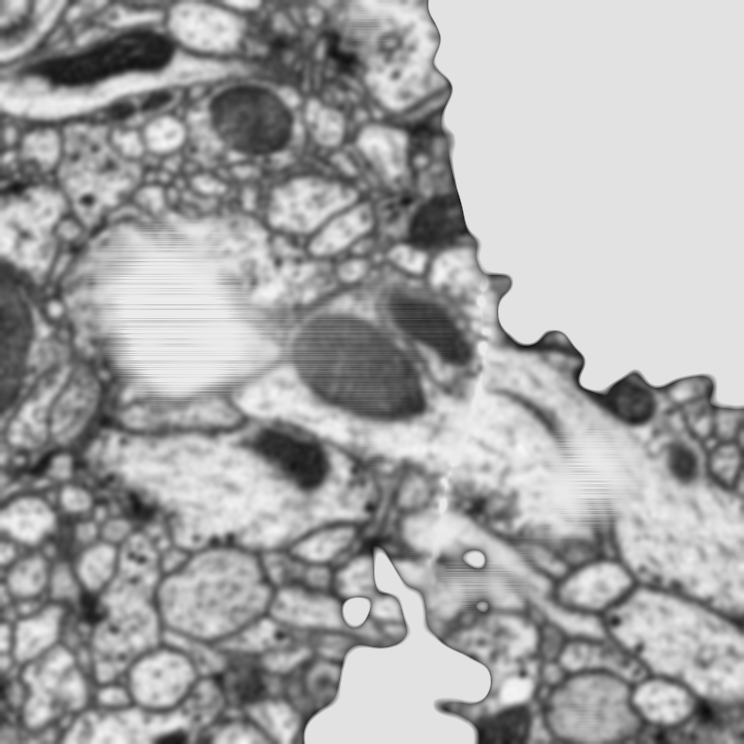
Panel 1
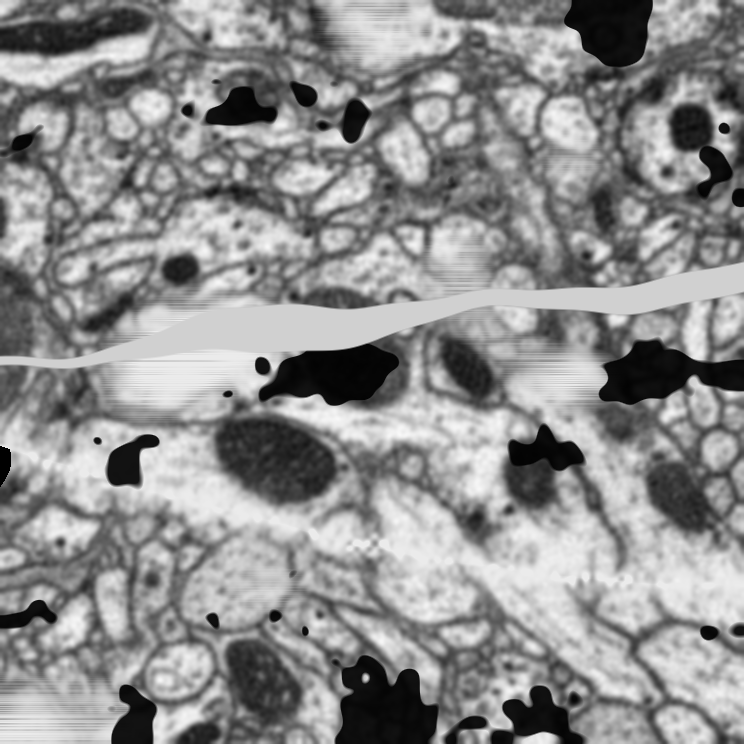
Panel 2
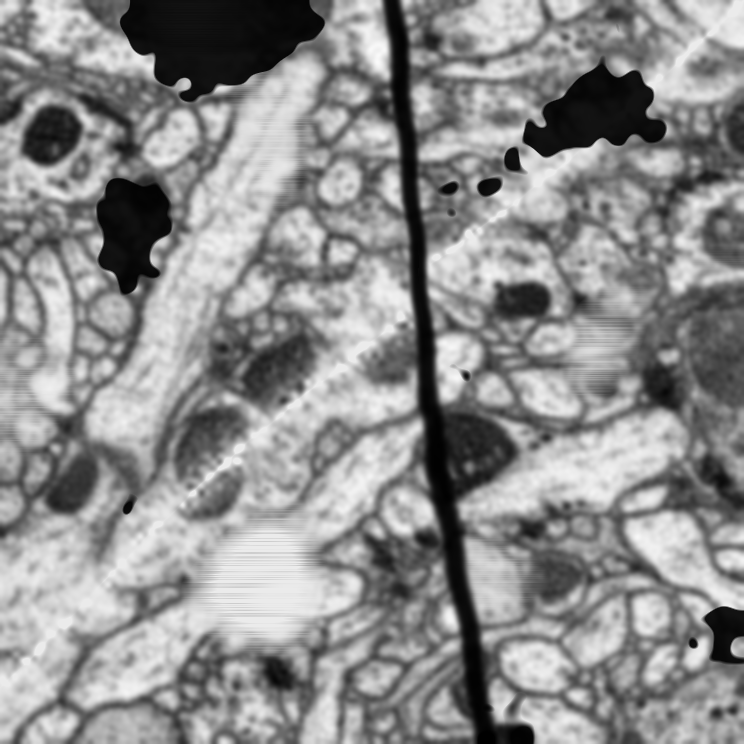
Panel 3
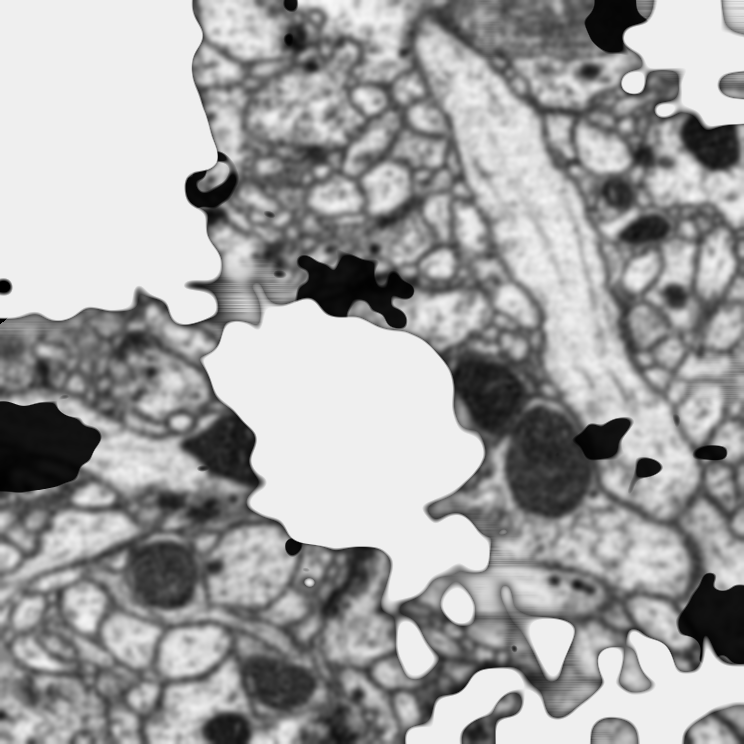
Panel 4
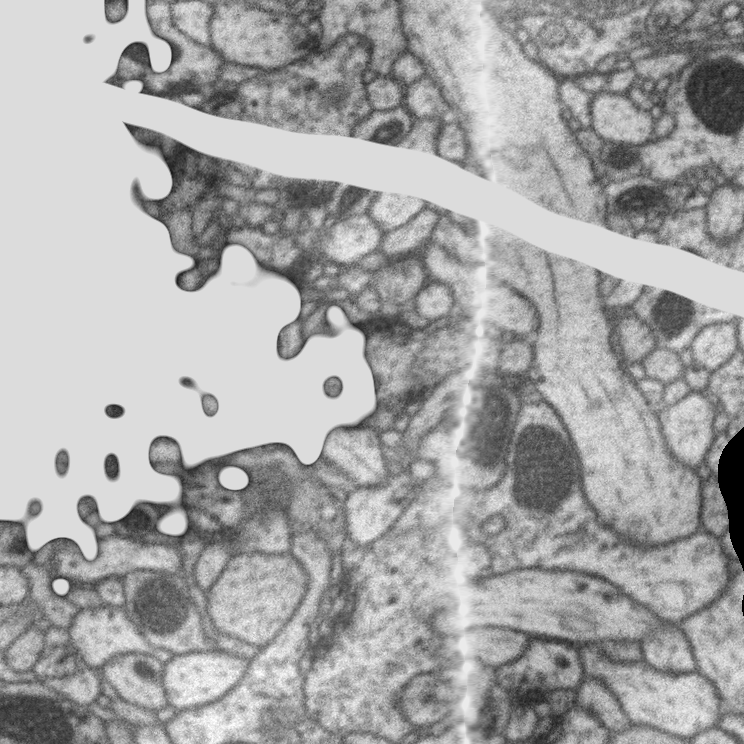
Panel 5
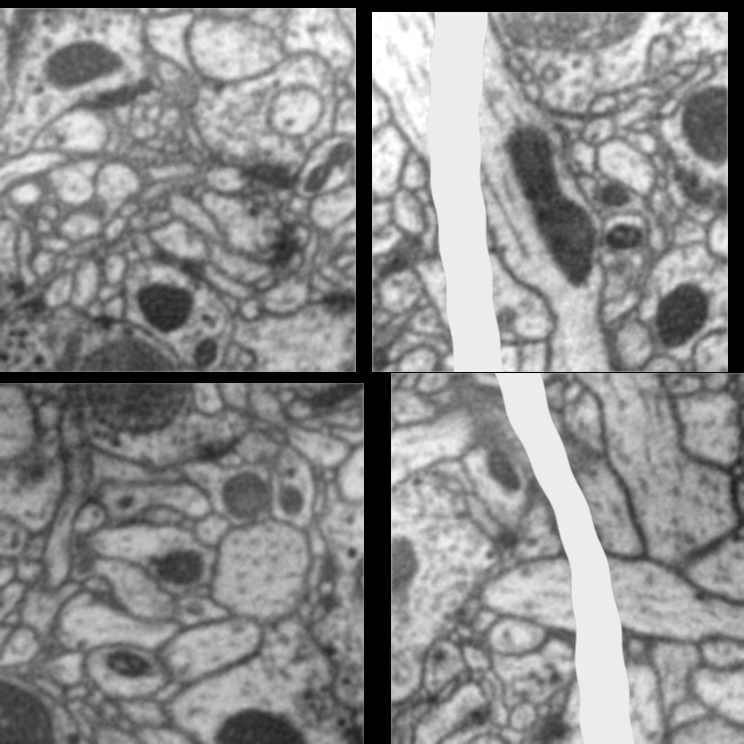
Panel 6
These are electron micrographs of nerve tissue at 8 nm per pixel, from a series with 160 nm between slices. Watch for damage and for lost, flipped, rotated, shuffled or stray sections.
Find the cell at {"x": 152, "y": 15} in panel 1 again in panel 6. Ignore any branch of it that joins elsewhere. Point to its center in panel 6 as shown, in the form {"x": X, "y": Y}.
{"x": 166, "y": 34}

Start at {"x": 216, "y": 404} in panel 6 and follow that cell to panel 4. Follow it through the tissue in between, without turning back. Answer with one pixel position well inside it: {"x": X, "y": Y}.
{"x": 198, "y": 347}

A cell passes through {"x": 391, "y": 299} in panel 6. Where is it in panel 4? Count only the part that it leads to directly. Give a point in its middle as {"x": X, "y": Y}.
{"x": 441, "y": 264}

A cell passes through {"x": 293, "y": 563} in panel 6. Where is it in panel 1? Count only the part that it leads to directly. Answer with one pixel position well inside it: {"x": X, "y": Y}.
{"x": 218, "y": 592}

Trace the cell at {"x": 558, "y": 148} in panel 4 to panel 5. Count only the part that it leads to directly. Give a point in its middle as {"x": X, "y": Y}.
{"x": 571, "y": 95}

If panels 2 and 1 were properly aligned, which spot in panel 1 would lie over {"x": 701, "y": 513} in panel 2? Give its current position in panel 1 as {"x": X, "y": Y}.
{"x": 709, "y": 486}

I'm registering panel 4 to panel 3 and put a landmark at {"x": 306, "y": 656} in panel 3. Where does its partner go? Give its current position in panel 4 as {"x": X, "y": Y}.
{"x": 447, "y": 652}

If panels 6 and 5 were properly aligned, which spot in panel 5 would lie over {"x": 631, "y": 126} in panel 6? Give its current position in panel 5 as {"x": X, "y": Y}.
{"x": 638, "y": 84}

